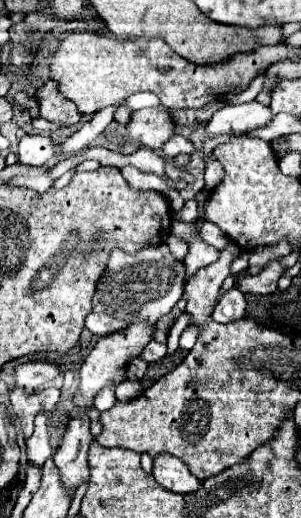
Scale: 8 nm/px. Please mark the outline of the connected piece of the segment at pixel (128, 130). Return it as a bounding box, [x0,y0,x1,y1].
[125,108,173,150]

